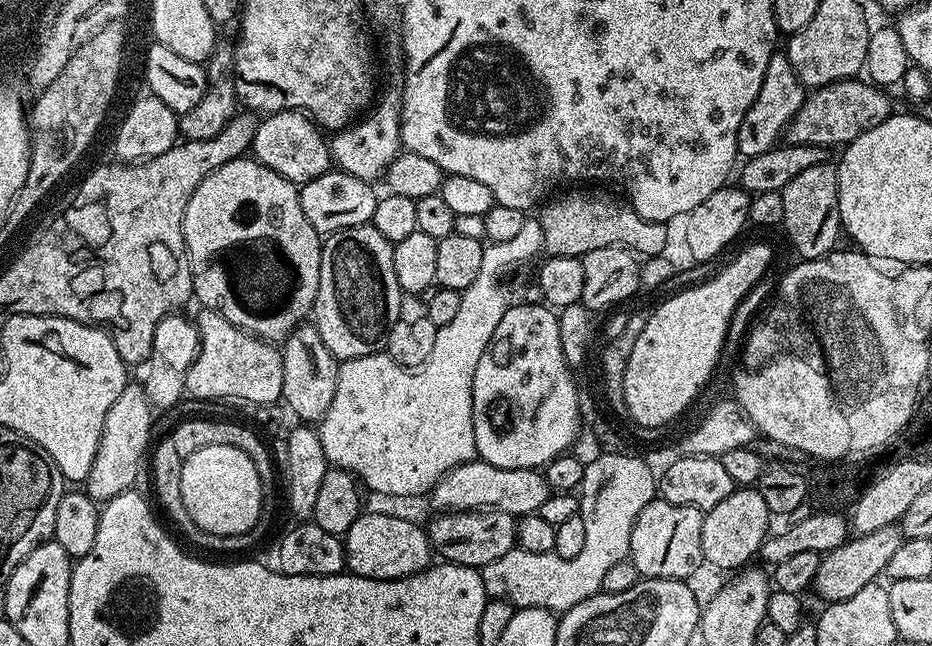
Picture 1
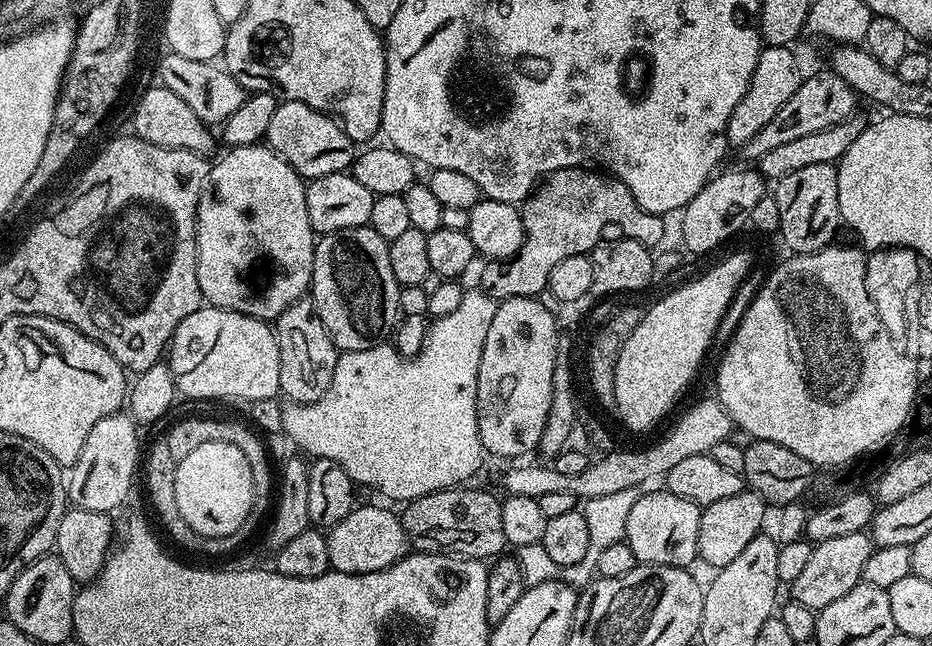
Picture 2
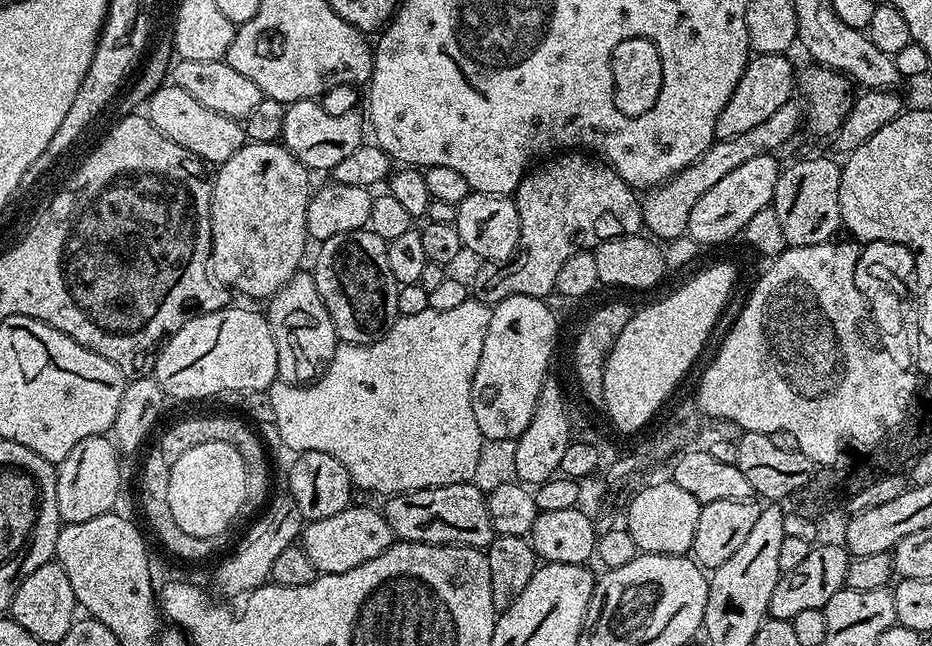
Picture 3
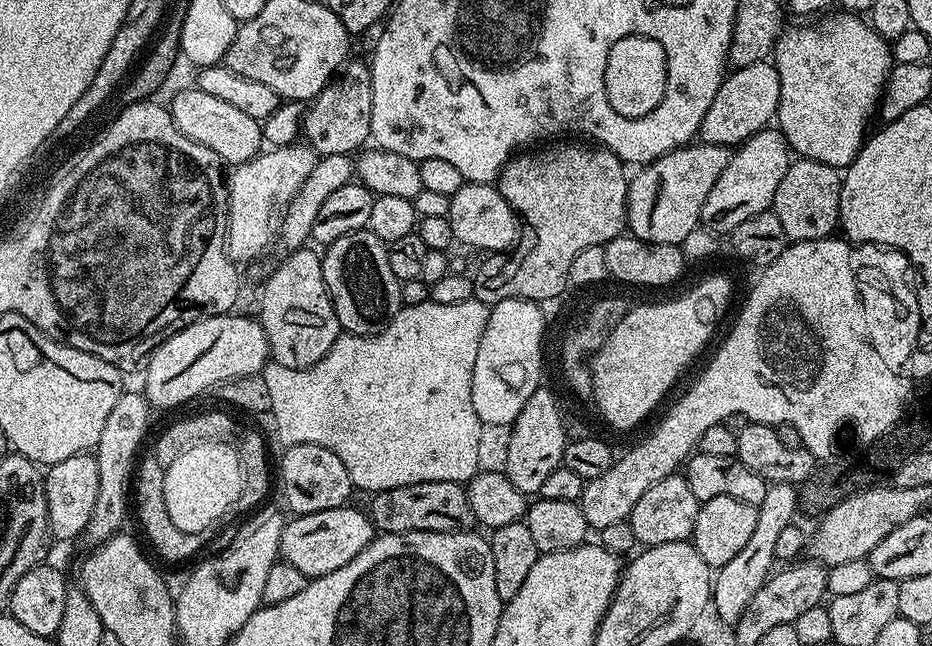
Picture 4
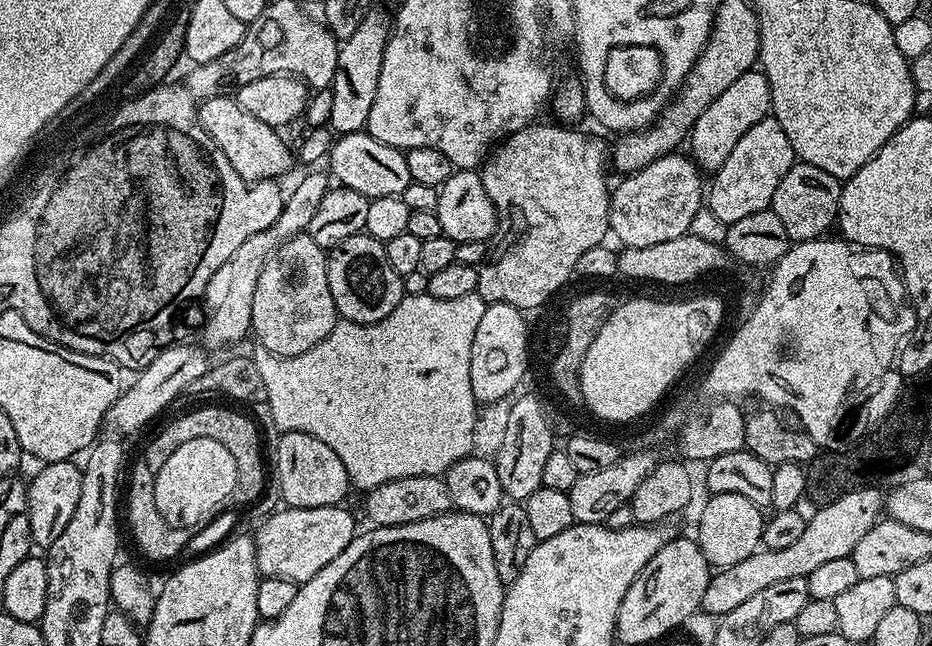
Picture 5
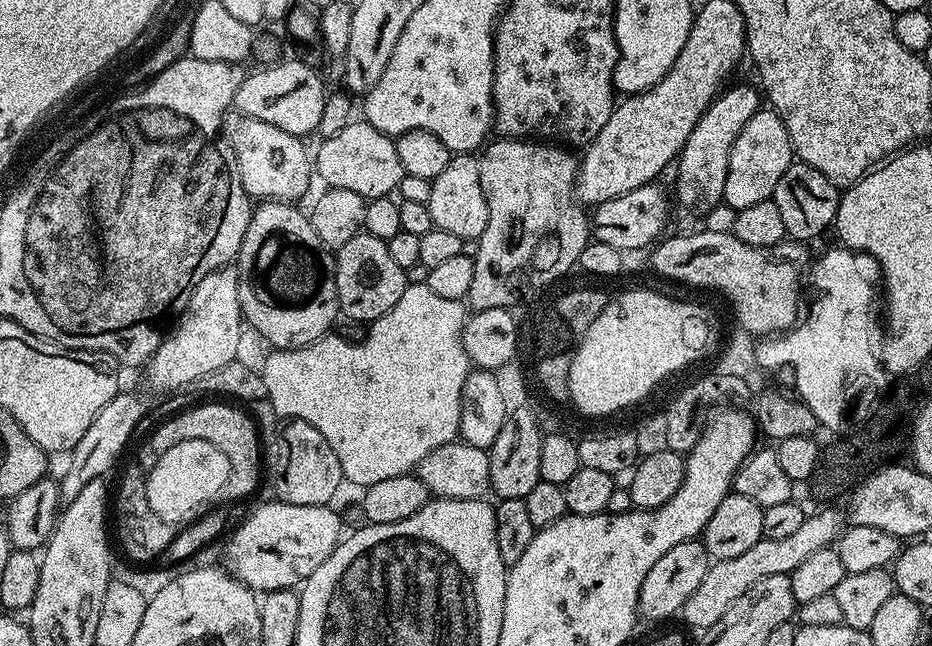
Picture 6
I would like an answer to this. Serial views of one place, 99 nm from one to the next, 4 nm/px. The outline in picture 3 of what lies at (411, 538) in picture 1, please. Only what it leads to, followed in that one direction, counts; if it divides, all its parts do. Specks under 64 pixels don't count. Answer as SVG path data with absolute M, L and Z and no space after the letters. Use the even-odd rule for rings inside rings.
M349 506L330 518L305 523L302 529L302 546L306 550L306 558L314 562L317 573L342 574L346 570L354 570L354 566L362 566L362 562L378 558L378 554L385 552L394 543L383 511L356 507Z

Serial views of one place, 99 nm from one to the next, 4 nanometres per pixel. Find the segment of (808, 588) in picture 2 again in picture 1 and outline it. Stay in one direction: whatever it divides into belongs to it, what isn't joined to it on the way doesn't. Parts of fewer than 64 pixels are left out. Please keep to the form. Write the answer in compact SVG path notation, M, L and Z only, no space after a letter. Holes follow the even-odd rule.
M891 524L868 536L855 535L832 552L823 553L818 566L814 592L817 592L824 602L833 604L850 598L853 594L858 594L858 590L862 590L862 586L877 583L887 573L890 558L898 551L898 546L905 539L906 537L899 527Z

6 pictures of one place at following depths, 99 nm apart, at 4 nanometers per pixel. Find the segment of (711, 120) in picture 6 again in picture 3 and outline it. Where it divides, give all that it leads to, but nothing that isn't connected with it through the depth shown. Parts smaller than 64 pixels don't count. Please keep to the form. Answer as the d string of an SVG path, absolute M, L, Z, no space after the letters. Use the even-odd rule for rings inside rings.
M761 52L749 59L746 70L730 94L730 102L718 114L716 140L725 140L727 136L741 136L750 130L750 126L759 126L774 110L778 110L786 101L793 99L798 84L797 69L792 69L789 57L783 52Z

